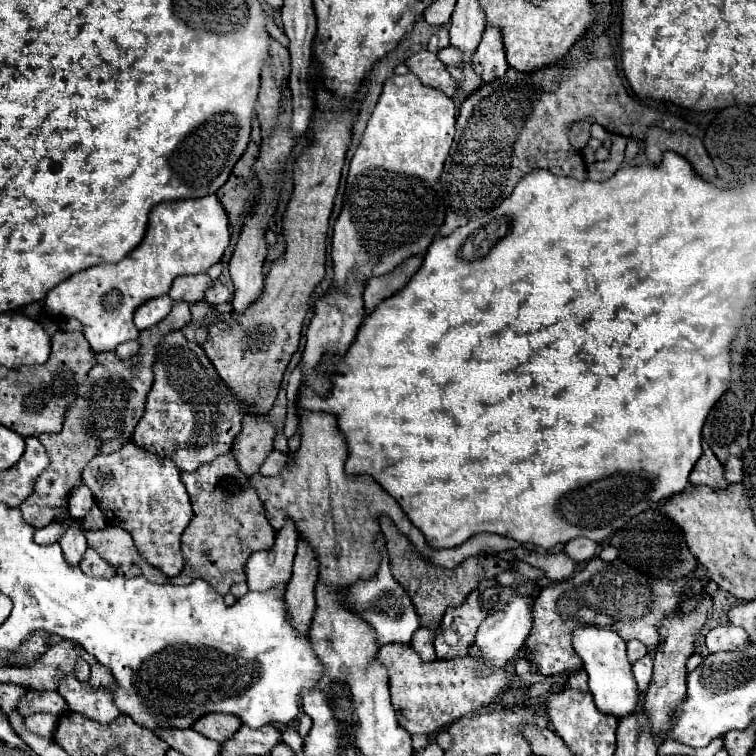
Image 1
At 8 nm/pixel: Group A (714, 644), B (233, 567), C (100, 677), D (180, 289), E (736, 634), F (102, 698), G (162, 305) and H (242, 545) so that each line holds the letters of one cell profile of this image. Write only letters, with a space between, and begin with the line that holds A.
A E
B H
C
D
F
G

